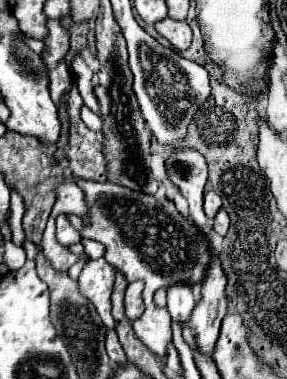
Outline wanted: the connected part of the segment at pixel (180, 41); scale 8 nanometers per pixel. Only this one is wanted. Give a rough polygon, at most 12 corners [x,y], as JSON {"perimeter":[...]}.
{"perimeter":[[164,18],[154,26],[176,50],[186,50],[192,30]]}

